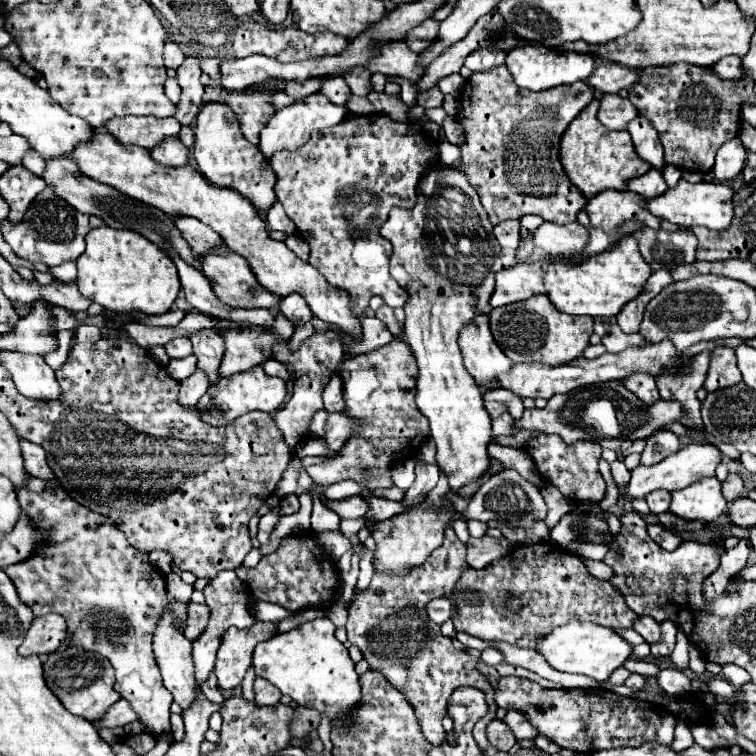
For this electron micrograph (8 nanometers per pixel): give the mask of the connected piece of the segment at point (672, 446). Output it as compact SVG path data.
M660 429L646 439L646 447L642 451L642 465L656 465L668 455L680 451L680 439L668 429Z

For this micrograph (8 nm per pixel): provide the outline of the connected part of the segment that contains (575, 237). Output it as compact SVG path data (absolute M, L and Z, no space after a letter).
M544 221L534 231L532 239L534 245L548 255L570 257L582 251L582 247L586 247L586 239L590 239L590 233L576 221L570 225L556 225Z

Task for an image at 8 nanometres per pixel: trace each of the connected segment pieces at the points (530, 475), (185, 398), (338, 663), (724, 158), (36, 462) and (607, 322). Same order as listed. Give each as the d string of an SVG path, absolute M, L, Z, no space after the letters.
M492 439L488 444L488 454L491 458L504 461L506 469L516 469L522 477L540 487L540 475L534 471L534 463L523 449L501 446Z
M196 369L194 375L180 381L180 403L196 405L208 387L210 387L210 379L206 379L206 375L202 375L202 371Z
M328 617L308 621L288 633L278 633L254 649L252 667L258 677L270 681L282 695L290 695L298 705L314 707L332 719L344 715L360 701L358 675L348 649L334 637L334 623Z
M734 137L718 149L716 165L712 171L718 181L730 181L744 169L744 163L746 163L746 147L738 137Z
M18 439L20 441L20 451L24 457L24 467L28 473L40 477L40 479L54 479L54 473L50 471L48 463L46 463L46 453L42 447L26 441L26 439Z
M594 319L594 331L600 335L602 345L606 347L608 353L620 353L624 347L644 347L648 345L646 339L642 339L640 333L626 335L616 319Z

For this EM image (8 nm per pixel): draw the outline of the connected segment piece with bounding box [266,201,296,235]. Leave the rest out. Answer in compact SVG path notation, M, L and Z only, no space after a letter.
M278 201L274 203L274 207L270 207L270 211L268 211L268 215L266 215L266 221L268 221L268 227L270 227L270 229L286 231L288 235L296 233L294 223L288 219L288 215L284 213L284 209L282 209L282 205L280 205Z

